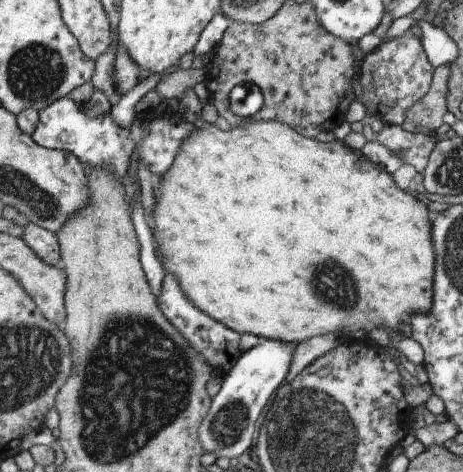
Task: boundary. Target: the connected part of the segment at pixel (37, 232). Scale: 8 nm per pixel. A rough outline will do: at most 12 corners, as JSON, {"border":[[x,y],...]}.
{"border":[[30,223],[23,239],[48,266],[61,264],[52,231]]}

